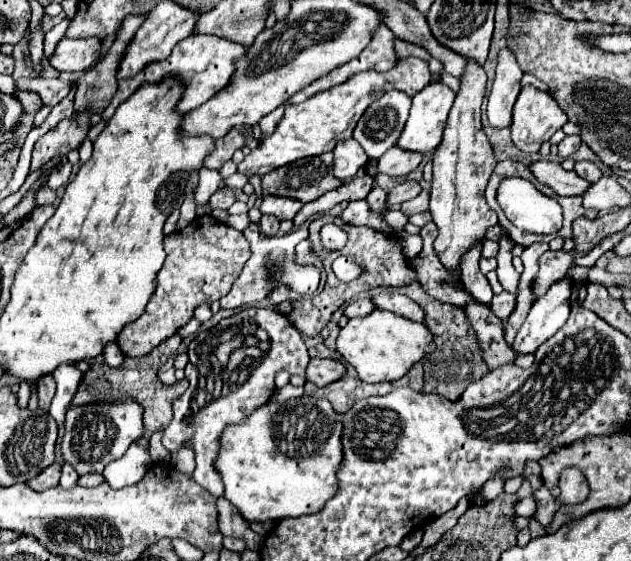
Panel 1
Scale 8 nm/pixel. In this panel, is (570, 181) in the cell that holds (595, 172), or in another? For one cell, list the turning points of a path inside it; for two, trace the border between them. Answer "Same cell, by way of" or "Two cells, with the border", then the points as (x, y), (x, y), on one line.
Two cells, with the border (574, 170), (575, 173), (579, 175), (579, 177), (587, 179), (587, 181), (590, 181), (592, 184)

